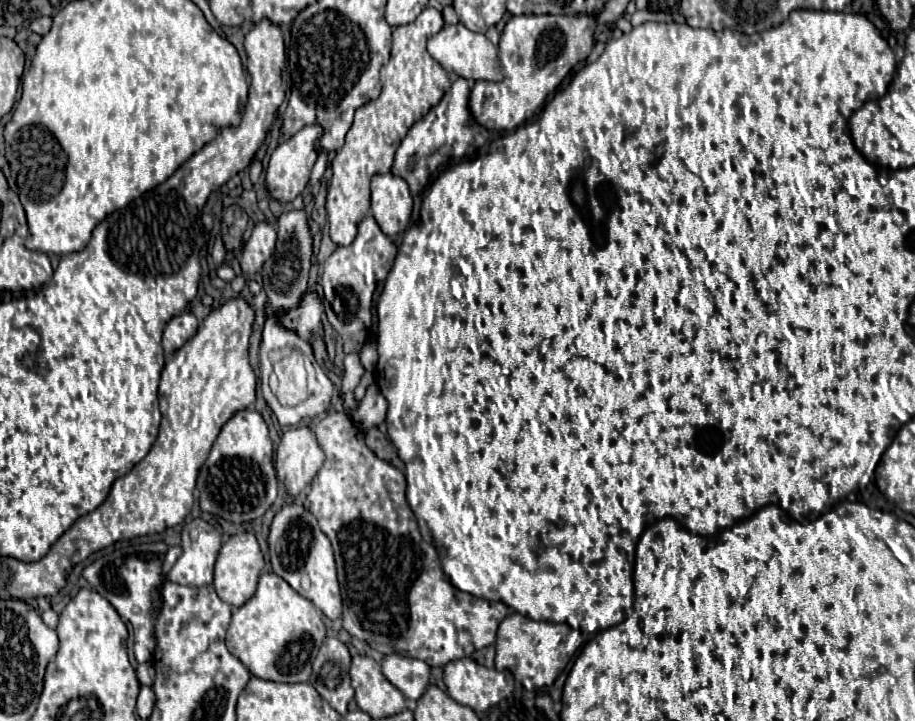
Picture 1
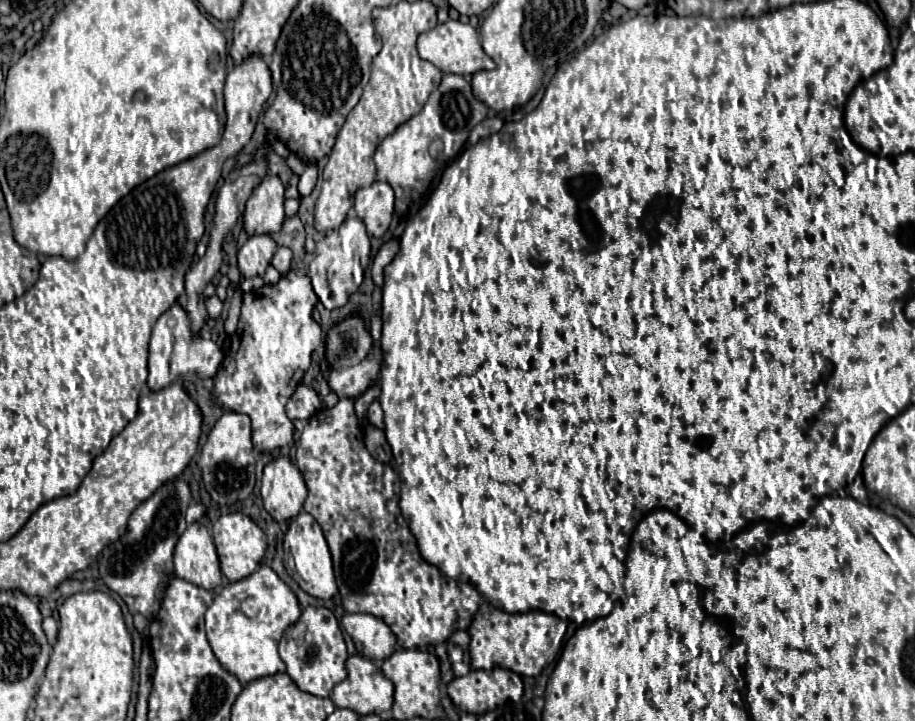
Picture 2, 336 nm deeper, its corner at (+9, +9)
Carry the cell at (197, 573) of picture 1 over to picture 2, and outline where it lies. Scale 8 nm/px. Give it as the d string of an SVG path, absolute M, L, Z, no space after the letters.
M190 524L178 540L174 550L174 572L178 578L206 590L216 590L222 584L216 546L202 524Z

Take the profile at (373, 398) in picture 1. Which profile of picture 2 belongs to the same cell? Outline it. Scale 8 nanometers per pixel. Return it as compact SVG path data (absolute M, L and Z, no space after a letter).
M374 400L368 408L368 420L372 426L378 426L378 428L384 428L384 416L382 416L382 408L380 408L380 402Z

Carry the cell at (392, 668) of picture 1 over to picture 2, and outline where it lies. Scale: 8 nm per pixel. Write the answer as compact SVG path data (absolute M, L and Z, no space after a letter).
M344 614L344 630L352 636L356 650L370 660L384 660L394 652L396 636L392 630L372 614Z

